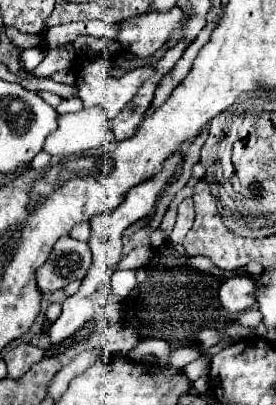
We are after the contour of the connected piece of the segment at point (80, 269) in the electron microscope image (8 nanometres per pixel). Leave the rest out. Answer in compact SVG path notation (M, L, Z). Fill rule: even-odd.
M60 237L54 243L46 263L36 271L36 285L40 291L56 291L70 281L84 279L92 265L92 253L88 243L72 237Z

